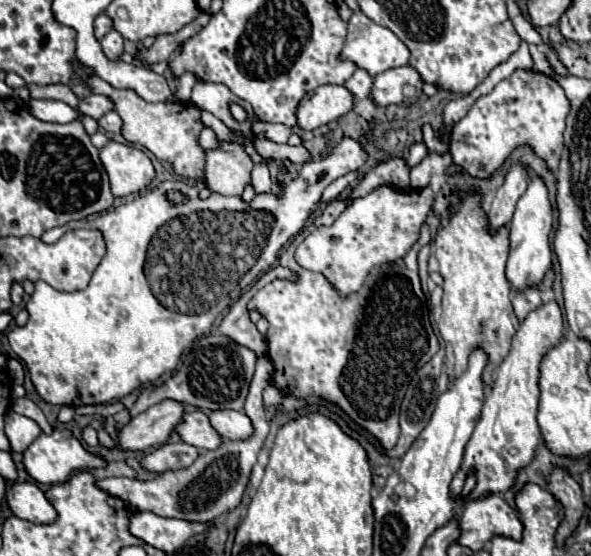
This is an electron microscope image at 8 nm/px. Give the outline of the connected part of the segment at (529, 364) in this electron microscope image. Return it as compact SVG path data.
M556 300L544 302L532 310L522 322L518 332L512 338L508 356L494 370L494 384L490 396L486 396L482 416L476 424L476 430L464 450L464 460L460 474L452 480L452 494L460 494L466 472L476 470L478 484L472 490L470 498L478 498L490 492L506 492L516 478L518 468L524 468L532 462L534 450L540 444L540 428L536 422L538 416L538 376L540 360L548 352L548 346L554 346L562 338L564 318L562 308Z

